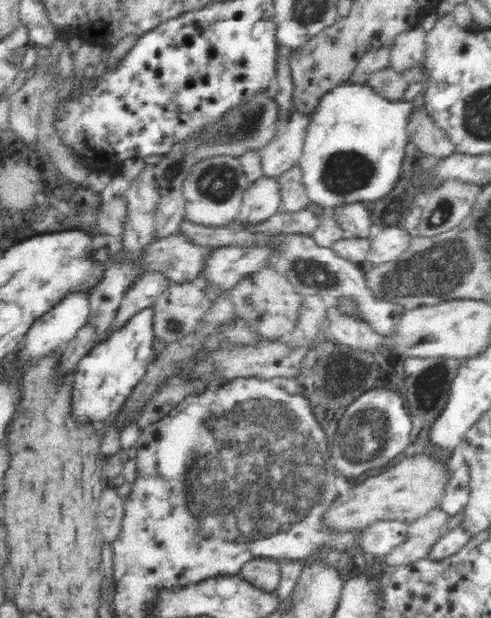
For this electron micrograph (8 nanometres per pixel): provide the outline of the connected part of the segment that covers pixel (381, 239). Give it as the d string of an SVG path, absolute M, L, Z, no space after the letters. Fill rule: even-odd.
M390 225L372 233L370 239L370 252L368 262L375 265L381 262L394 262L406 257L410 252L412 236L406 229Z

